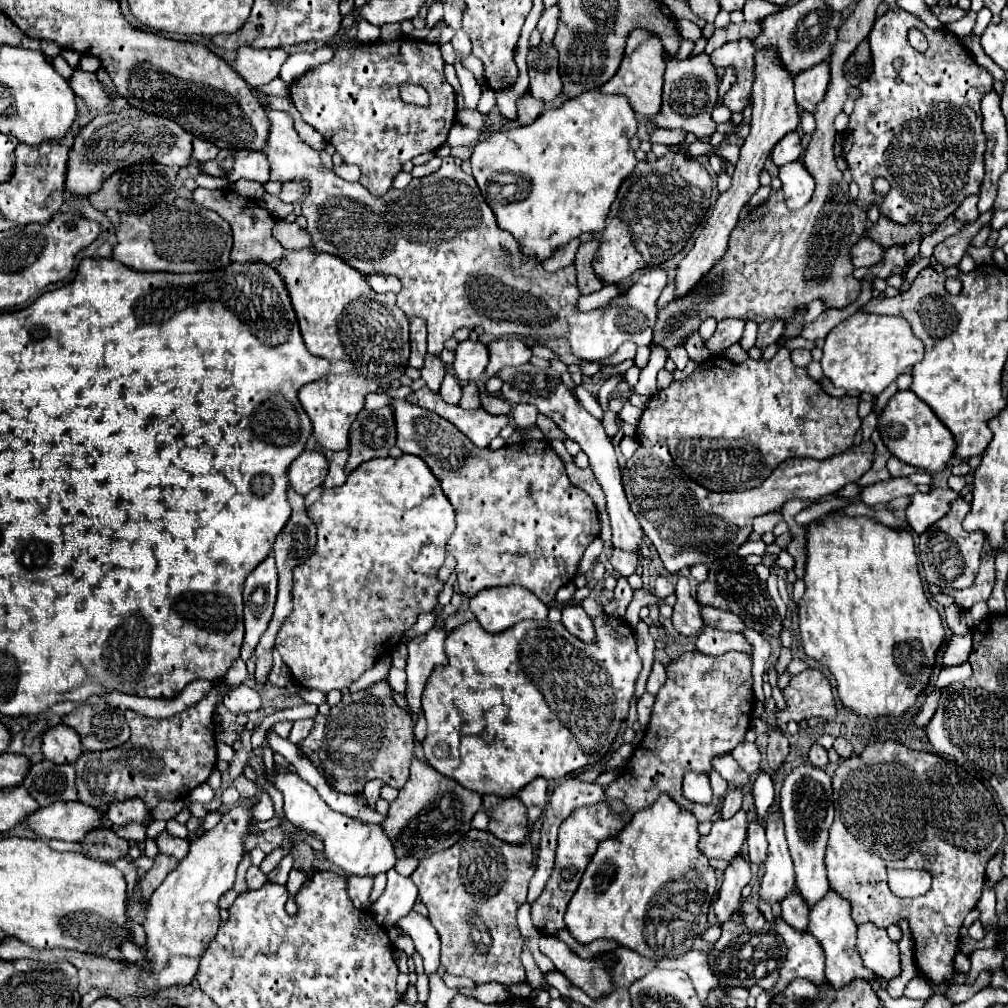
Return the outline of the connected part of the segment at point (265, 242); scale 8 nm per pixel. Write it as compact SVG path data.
M197 187L193 191L193 201L213 209L215 213L219 213L233 231L233 249L231 249L231 261L239 261L239 263L247 263L247 261L267 261L271 265L279 263L285 257L285 249L279 245L279 241L273 237L273 227L279 221L277 217L273 217L267 209L261 207L259 201L247 199L231 189L227 191L209 191L209 189L201 189Z

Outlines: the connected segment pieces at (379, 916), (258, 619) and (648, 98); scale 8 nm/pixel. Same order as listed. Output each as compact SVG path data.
M395 869L387 873L387 887L377 903L371 905L371 915L385 929L393 927L397 919L407 915L417 901L417 887L411 877L399 875Z
M273 555L259 563L245 581L245 641L241 647L241 659L247 661L259 637L267 631L267 625L273 617L273 605L277 595L277 567Z
M635 29L631 37L627 39L625 57L621 61L619 71L611 81L607 81L601 91L603 93L623 93L629 97L635 113L643 117L655 117L661 111L661 87L663 87L663 51L659 45L659 39L655 35L649 35L645 29Z

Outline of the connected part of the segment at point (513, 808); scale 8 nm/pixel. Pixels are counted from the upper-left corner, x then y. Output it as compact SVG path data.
M483 797L483 811L489 815L489 831L503 841L525 841L529 837L529 821L523 803L517 797Z

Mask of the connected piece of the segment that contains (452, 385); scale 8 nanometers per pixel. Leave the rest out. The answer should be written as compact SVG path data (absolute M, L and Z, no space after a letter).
M445 373L445 379L443 379L441 389L439 389L439 395L443 397L445 403L453 403L453 405L459 403L459 397L461 397L461 385L459 385L459 381L455 379L453 373Z

